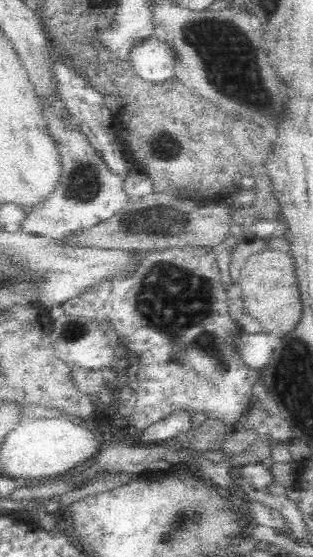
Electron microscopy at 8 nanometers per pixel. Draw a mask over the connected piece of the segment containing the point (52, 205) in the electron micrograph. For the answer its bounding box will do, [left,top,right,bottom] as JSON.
[22,104,131,240]

